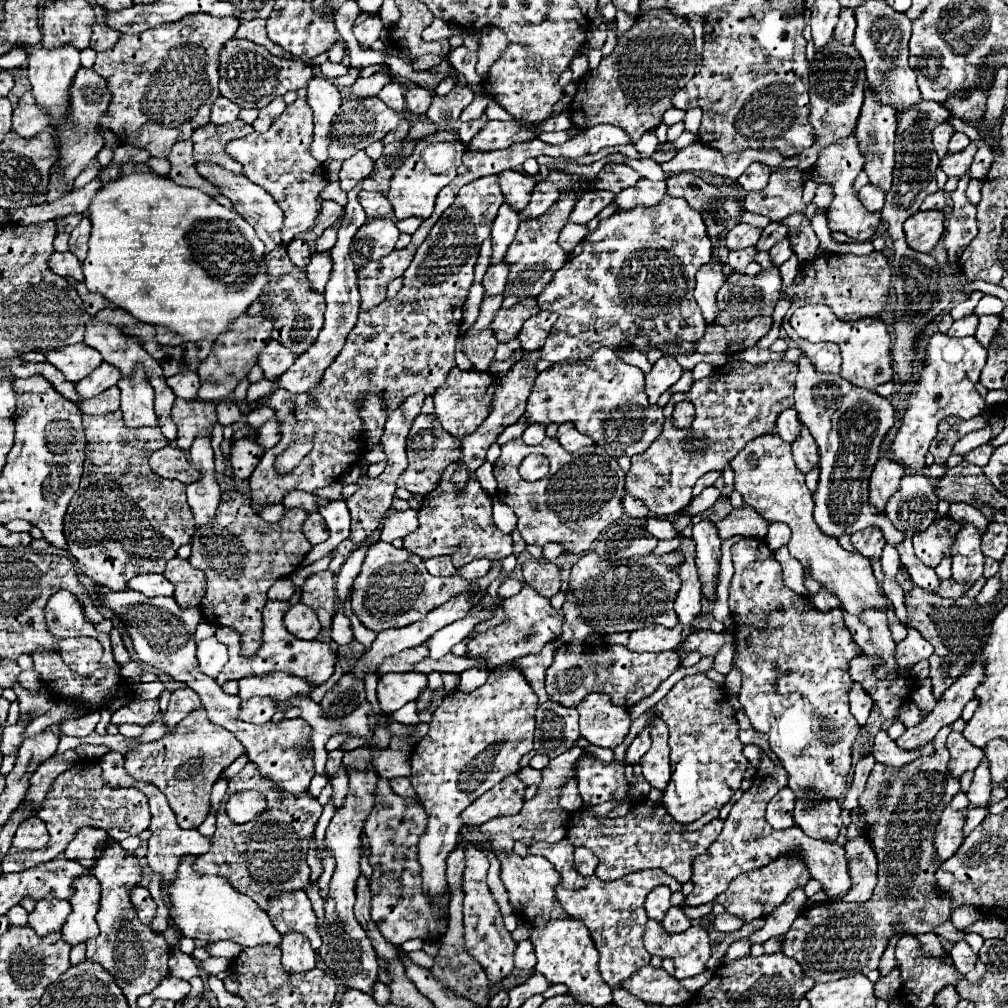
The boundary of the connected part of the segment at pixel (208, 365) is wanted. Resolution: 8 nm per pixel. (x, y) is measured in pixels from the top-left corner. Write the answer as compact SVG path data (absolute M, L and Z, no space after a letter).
M262 313L254 317L248 317L248 315L236 317L236 321L232 321L232 325L228 327L228 333L224 333L224 337L220 337L220 341L214 343L210 355L200 363L200 369L196 369L200 377L198 399L218 401L228 397L238 385L238 381L244 379L248 371L256 365L258 353L270 341L270 331L272 331L272 319L266 319Z

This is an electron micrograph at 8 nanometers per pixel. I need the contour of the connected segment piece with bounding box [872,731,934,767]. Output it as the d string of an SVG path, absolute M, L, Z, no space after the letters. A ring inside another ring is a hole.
M878 731L876 739L874 739L874 749L872 755L878 763L888 765L888 767L902 767L914 759L918 759L920 755L932 755L934 753L934 745L928 743L922 749L916 751L902 751L898 749L898 745L886 735L886 731Z

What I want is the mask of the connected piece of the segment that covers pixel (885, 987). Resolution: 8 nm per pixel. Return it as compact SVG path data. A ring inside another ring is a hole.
M894 969L890 975L882 977L876 981L876 997L878 999L886 999L886 1001L894 1001L896 993L900 989L900 971Z

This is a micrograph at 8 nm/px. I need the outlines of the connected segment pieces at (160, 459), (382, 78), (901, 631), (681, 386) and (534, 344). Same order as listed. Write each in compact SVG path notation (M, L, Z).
M166 445L164 449L158 449L148 459L152 473L158 473L164 479L178 479L180 483L194 483L200 481L200 471L188 463L184 451L178 447Z
M382 69L378 73L374 73L372 77L368 79L362 79L358 77L356 83L350 87L350 93L354 97L372 97L372 95L378 95L382 91L382 87L386 83L390 83L394 79L394 75L390 73L390 69Z
M890 601L887 602L887 606L888 610L886 613L888 618L888 625L891 630L894 642L898 644L906 637L907 629L900 623L899 619L896 617L892 609L892 603Z
M684 371L681 378L671 387L672 392L686 392L694 383L694 377L692 377L692 371Z
M540 311L536 317L530 317L518 333L522 349L528 353L542 349L554 321L556 321L556 313L550 313L550 311Z

